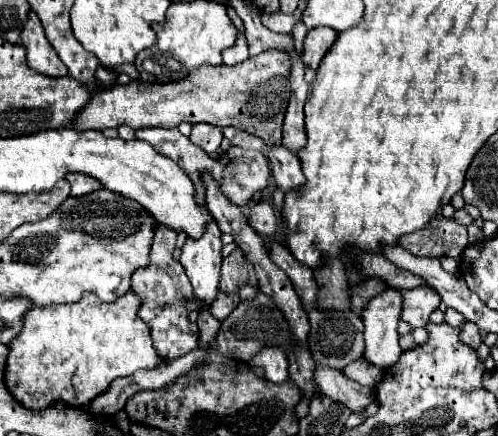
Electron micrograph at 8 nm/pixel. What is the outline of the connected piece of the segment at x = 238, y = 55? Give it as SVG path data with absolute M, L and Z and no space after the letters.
M238 32L237 39L232 48L222 52L224 56L224 64L238 64L243 62L249 57L248 46L244 33Z

